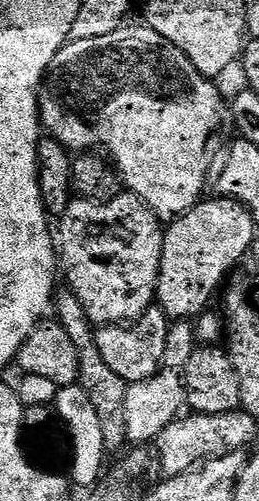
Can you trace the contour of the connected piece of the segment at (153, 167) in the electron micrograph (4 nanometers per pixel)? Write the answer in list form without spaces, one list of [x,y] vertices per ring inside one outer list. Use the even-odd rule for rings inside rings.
[[[126,23],[121,28],[111,31],[111,35],[99,35],[95,39],[79,39],[78,41],[70,40],[55,55],[55,59],[51,59],[49,69],[45,72],[45,78],[41,80],[41,87],[37,94],[37,112],[41,116],[41,128],[46,134],[49,133],[54,142],[58,145],[65,146],[66,149],[77,155],[85,155],[90,151],[97,151],[102,145],[106,149],[108,160],[114,169],[117,170],[117,176],[121,178],[122,186],[133,196],[138,197],[144,205],[154,213],[162,222],[172,223],[181,217],[187,211],[191,211],[197,206],[197,202],[206,196],[205,184],[210,184],[211,173],[209,177],[209,148],[220,139],[231,125],[231,105],[223,94],[217,90],[218,82],[216,80],[204,77],[195,67],[195,63],[191,63],[191,59],[187,59],[187,55],[183,55],[183,51],[179,51],[179,47],[175,47],[167,39],[163,39],[163,35],[159,35],[159,31],[155,31],[150,25],[138,23]]]

